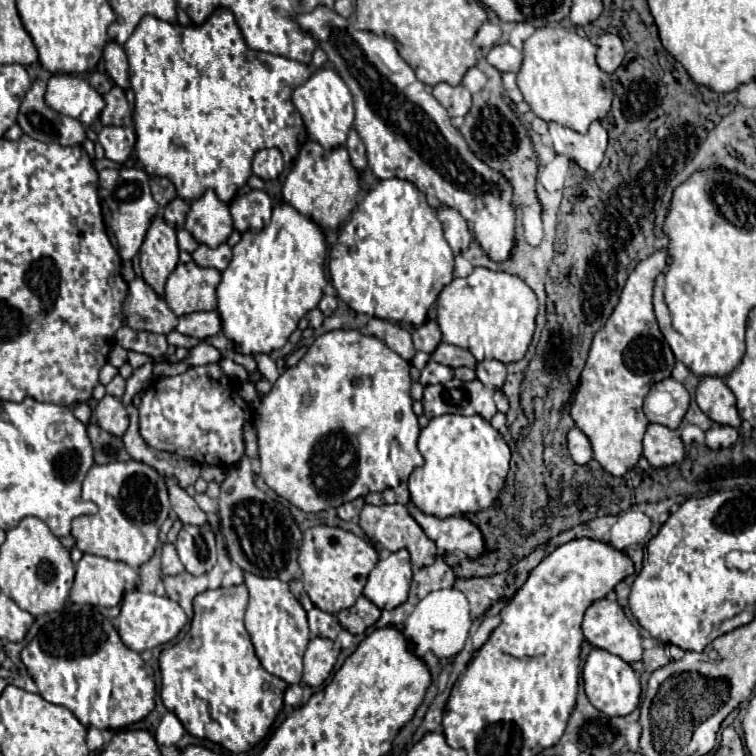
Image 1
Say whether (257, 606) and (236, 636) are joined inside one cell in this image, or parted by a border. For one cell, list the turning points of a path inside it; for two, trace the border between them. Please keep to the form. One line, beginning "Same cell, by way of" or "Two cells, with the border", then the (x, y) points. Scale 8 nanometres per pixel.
Two cells, with the border (245, 584), (249, 592), (249, 600), (245, 611), (244, 624), (252, 639), (256, 656), (258, 656), (262, 666), (270, 674), (281, 678), (287, 685)

